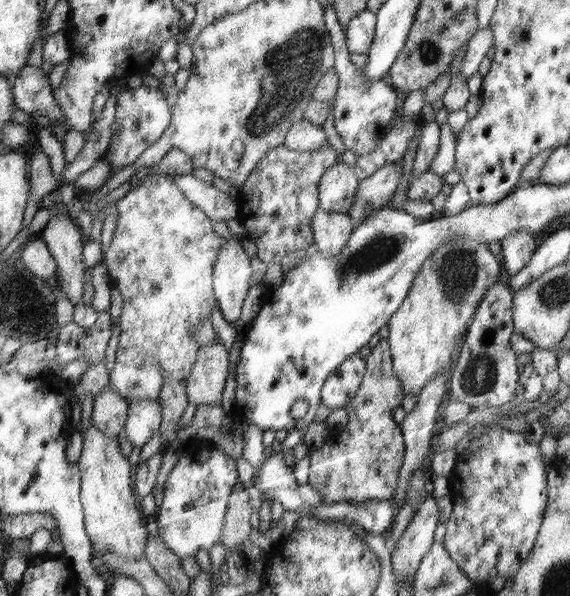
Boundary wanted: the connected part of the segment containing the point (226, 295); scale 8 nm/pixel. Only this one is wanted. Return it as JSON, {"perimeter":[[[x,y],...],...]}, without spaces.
{"perimeter":[[[228,238],[214,263],[214,295],[217,308],[233,326],[240,317],[242,301],[251,285],[250,255],[244,253],[240,240]]]}

